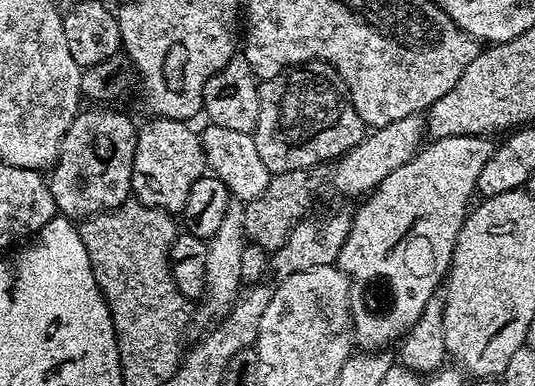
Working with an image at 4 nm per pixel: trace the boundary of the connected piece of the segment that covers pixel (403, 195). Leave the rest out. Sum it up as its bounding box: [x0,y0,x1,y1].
[337,136,496,350]

